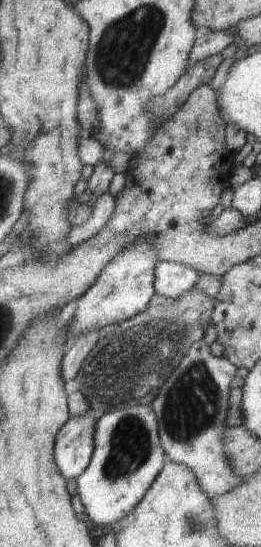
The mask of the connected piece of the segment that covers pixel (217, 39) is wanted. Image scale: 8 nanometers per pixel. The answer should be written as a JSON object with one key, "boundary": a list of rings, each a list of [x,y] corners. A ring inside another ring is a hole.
{"boundary":[[[198,28],[196,47],[190,53],[186,69],[194,68],[199,62],[205,61],[209,57],[218,56],[234,41],[236,41],[236,36],[231,31],[214,32],[209,28]]]}

